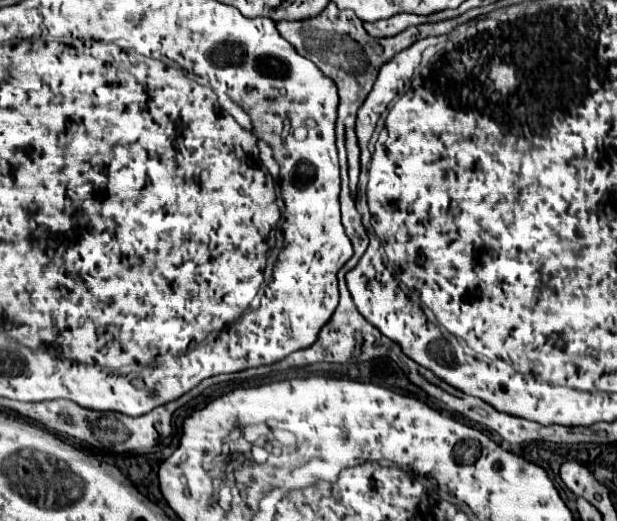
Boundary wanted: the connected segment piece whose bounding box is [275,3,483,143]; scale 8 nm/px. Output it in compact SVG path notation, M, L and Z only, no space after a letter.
M329 3L319 15L309 17L309 19L301 19L301 21L281 21L277 23L277 31L279 35L289 41L295 51L299 55L303 55L305 59L313 61L323 75L327 75L329 79L335 81L337 89L339 89L339 111L337 111L337 143L345 143L345 115L349 111L349 105L357 99L363 83L365 83L365 71L369 69L379 69L383 63L387 63L393 55L397 55L399 51L411 47L415 41L421 39L421 35L425 37L437 37L437 35L445 35L451 29L455 29L461 23L467 23L469 19L477 17L483 13L481 9L471 9L455 19L447 19L447 21L439 21L439 23L423 23L417 27L409 27L405 31L401 31L395 37L385 37L385 39L373 39L365 33L361 21L355 17L353 11L345 9L337 9L335 3Z

